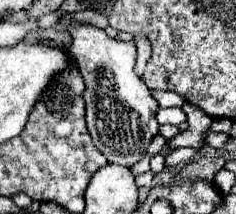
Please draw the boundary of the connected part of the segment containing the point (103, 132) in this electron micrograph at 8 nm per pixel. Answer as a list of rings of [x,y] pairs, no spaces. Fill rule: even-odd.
[[[69,25],[67,31],[73,35],[69,51],[77,59],[87,87],[83,99],[91,139],[111,165],[133,167],[147,155],[151,139],[159,133],[159,123],[155,119],[159,103],[153,99],[145,81],[133,71],[135,45],[131,41],[115,41],[107,37],[105,31],[91,25]]]

